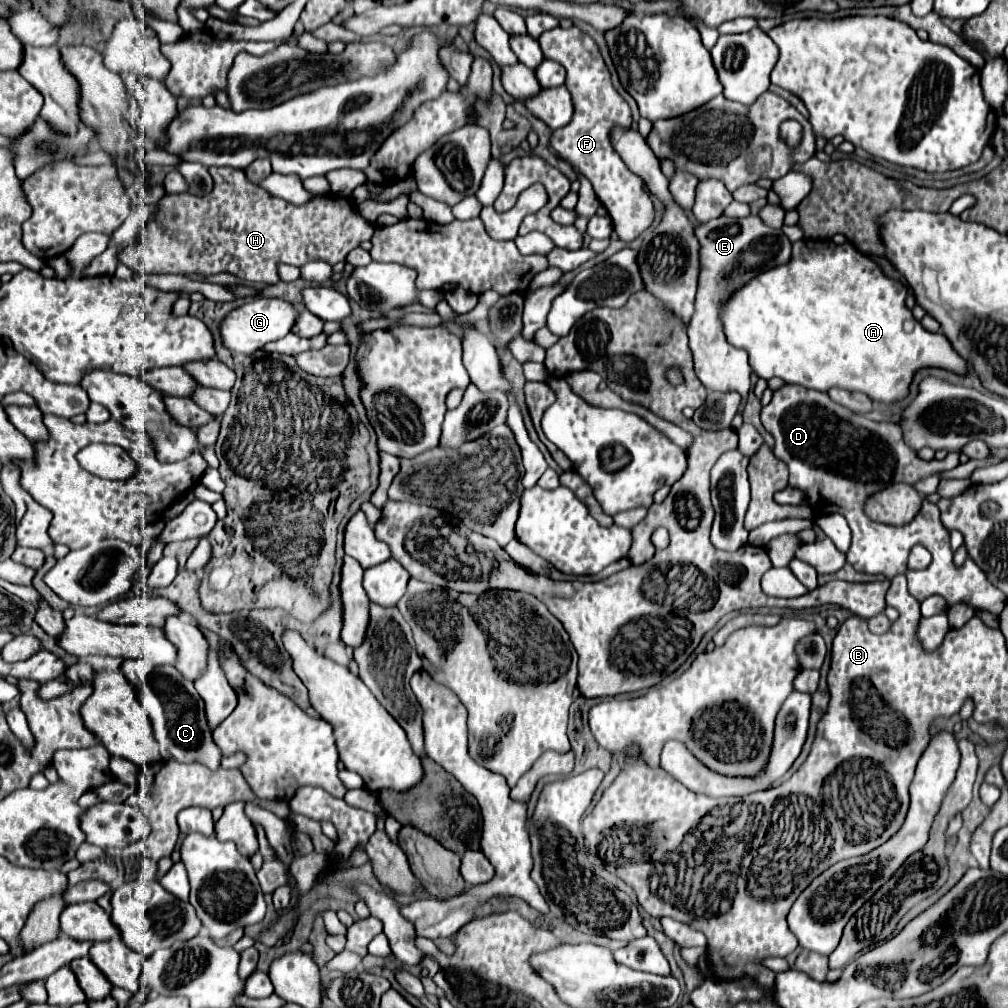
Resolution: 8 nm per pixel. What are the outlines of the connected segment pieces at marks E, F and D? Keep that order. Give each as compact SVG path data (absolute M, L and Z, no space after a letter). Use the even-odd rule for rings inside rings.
M749 215L743 219L733 219L733 217L717 217L709 223L703 223L695 229L695 235L701 243L701 275L699 275L699 291L697 291L697 303L695 303L695 313L693 319L689 323L687 335L689 335L689 347L693 351L693 359L695 359L695 373L699 377L699 381L709 389L709 391L719 391L719 393L729 393L729 391L737 391L743 401L741 405L747 403L747 395L751 391L751 367L747 363L747 353L743 349L737 349L733 345L727 343L721 323L719 323L719 303L723 299L727 299L735 289L739 289L741 285L745 285L749 279L753 279L755 275L759 275L765 269L783 265L791 259L791 241L787 239L787 235L781 229L773 229L769 225L765 225L761 221L761 217L757 215Z
M557 27L557 29L545 31L539 37L539 45L543 49L545 59L557 61L565 67L567 71L565 85L571 91L573 105L575 105L575 115L571 123L553 131L551 147L591 181L597 199L611 215L615 233L623 241L633 241L651 225L653 201L647 195L643 181L625 167L625 163L615 153L609 141L609 131L613 125L623 125L623 127L631 125L631 109L611 85L611 75L595 43L577 27L571 27L571 29Z
M785 385L773 393L773 399L761 411L763 427L773 435L773 453L789 467L789 487L805 493L807 505L819 517L825 513L839 513L847 519L853 541L847 553L847 561L863 573L895 577L905 573L909 583L909 593L923 601L929 595L941 595L949 605L965 603L973 609L989 611L1001 615L1005 607L1005 593L991 585L987 575L967 559L961 567L953 561L953 551L949 545L949 531L939 519L939 507L923 499L921 511L907 525L895 527L879 523L867 517L865 501L867 497L883 491L893 483L915 485L923 477L931 477L941 471L949 471L959 465L959 453L949 453L943 461L923 461L909 447L905 447L901 437L901 427L897 423L877 423L863 415L855 415L849 409L837 405L827 397L827 393L811 391L799 385ZM923 545L933 555L933 561L923 571L911 571L907 567L909 549Z

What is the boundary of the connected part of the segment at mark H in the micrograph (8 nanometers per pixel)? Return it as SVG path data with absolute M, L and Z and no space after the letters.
M209 167L215 187L207 197L191 195L165 195L161 211L147 223L147 235L141 243L129 245L119 253L119 261L125 263L135 273L173 273L173 275L201 275L209 277L215 273L233 273L241 279L253 283L275 285L279 283L279 263L301 267L309 259L325 259L329 263L339 263L349 251L359 247L363 241L371 241L375 227L361 217L357 205L347 197L335 195L315 195L305 205L291 205L285 199L271 197L259 185L247 181L243 169L233 167Z

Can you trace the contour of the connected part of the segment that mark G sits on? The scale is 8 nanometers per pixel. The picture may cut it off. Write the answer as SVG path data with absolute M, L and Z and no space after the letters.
M253 297L251 301L247 301L247 303L243 303L241 307L233 309L233 311L225 317L225 321L223 321L223 325L221 325L223 343L225 343L225 347L231 349L233 353L253 353L253 351L261 349L263 345L285 337L285 335L293 329L295 321L297 321L297 317L299 317L299 313L301 313L301 309L305 309L303 303L301 303L301 307L299 307L297 303L291 303L291 301L285 301L285 299Z

